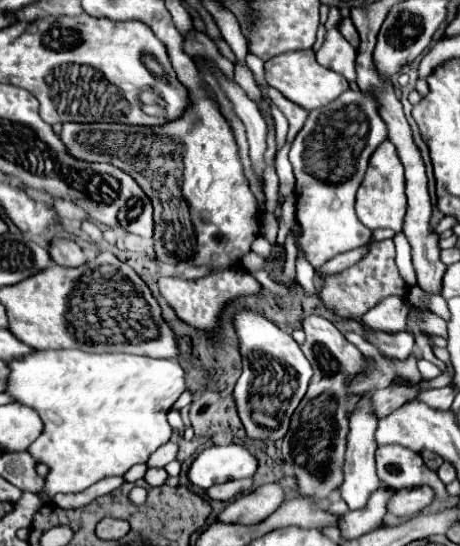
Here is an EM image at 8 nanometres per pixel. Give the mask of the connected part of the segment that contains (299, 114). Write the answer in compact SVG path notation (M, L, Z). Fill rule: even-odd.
M273 87L267 89L267 95L273 99L273 103L275 103L275 105L285 113L285 117L289 119L289 133L287 133L287 141L291 143L293 137L297 135L297 131L303 127L303 123L305 123L309 111L303 109L301 105L293 103L293 101L289 101L283 93L279 93L279 91L273 89Z

